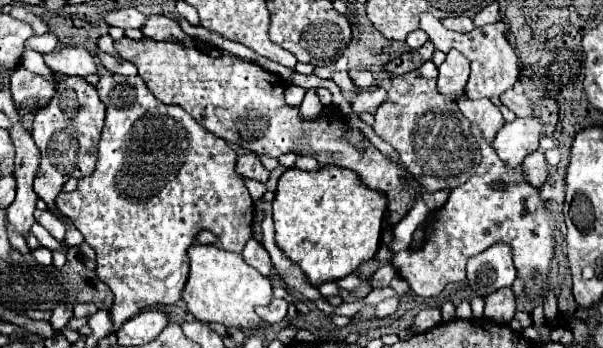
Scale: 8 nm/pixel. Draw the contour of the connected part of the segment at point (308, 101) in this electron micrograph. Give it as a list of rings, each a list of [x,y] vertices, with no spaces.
[[[308,90],[308,92],[306,92],[304,102],[300,104],[298,110],[300,110],[300,118],[302,118],[302,120],[316,120],[316,118],[320,116],[322,104],[320,104],[320,100],[316,98],[314,90]]]

